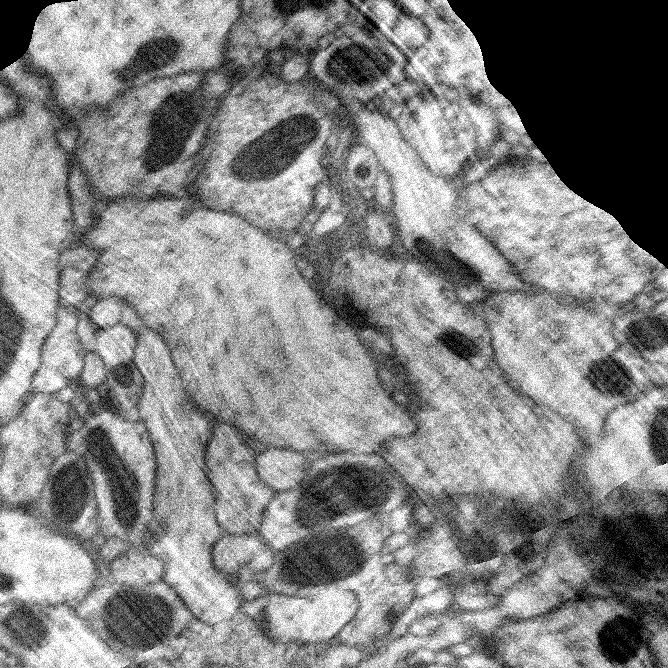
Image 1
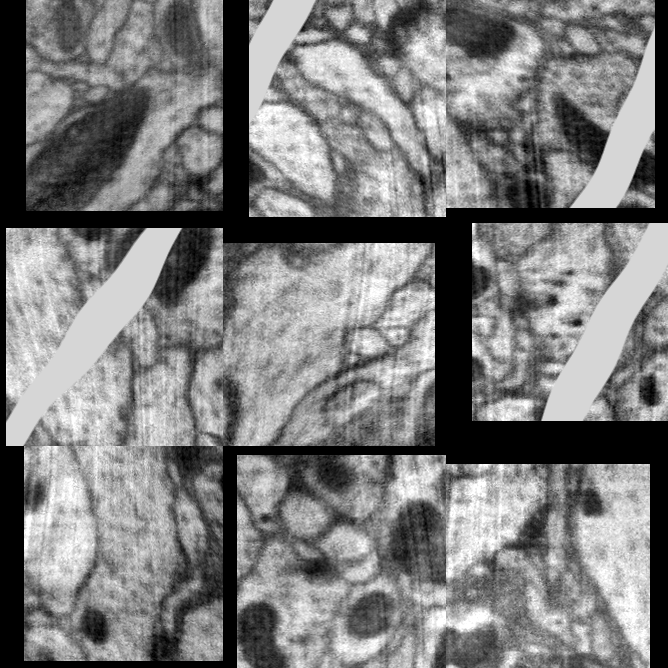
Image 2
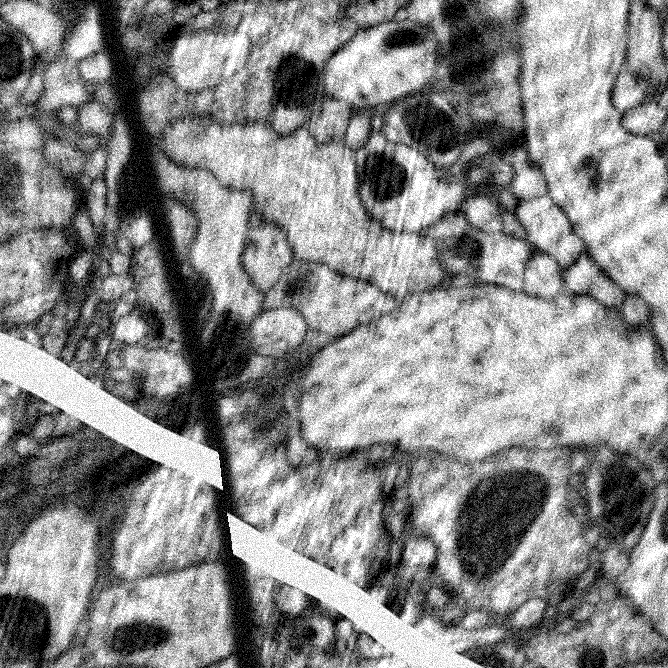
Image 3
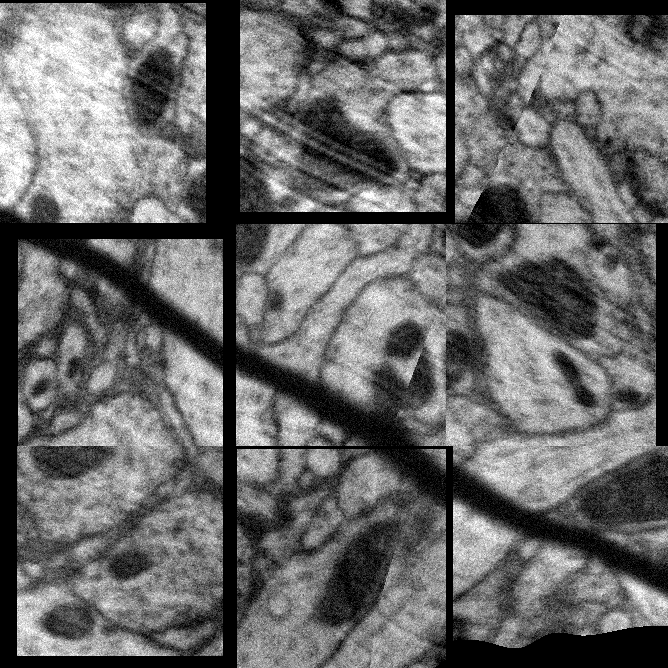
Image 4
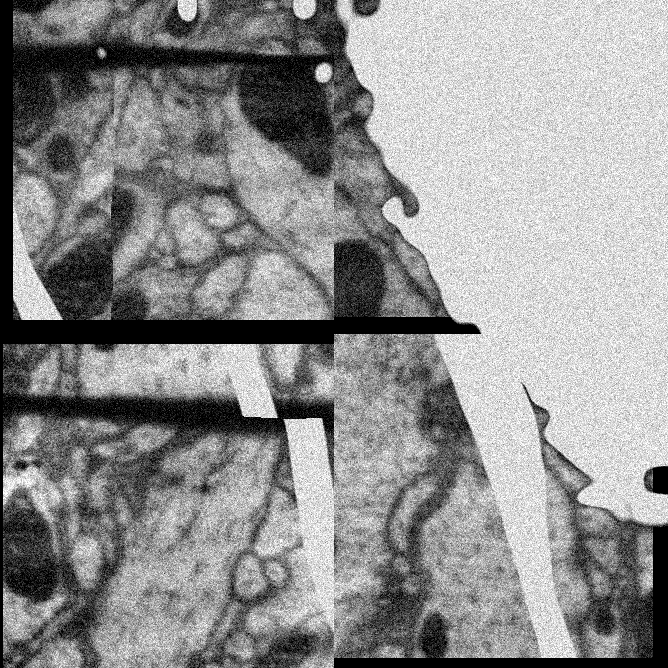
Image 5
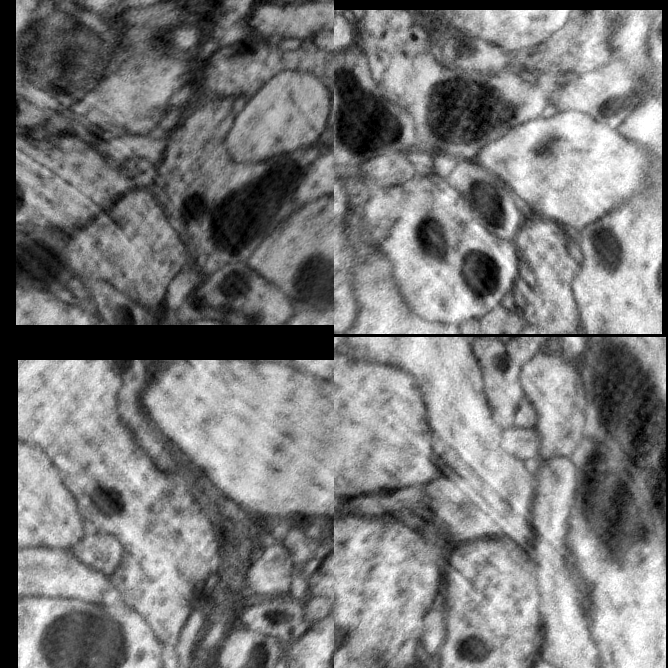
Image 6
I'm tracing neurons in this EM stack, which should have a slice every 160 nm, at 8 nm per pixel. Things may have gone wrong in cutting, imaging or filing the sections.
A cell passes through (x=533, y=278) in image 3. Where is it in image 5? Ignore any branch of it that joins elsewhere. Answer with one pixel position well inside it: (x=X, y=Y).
(x=247, y=582)

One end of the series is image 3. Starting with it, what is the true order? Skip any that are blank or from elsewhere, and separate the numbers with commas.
3, 1, 4, 6, 2, 5

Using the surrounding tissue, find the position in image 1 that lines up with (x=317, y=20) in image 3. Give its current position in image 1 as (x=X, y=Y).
(x=71, y=648)

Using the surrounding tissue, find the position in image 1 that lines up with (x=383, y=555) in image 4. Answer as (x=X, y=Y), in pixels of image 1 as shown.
(x=10, y=304)

